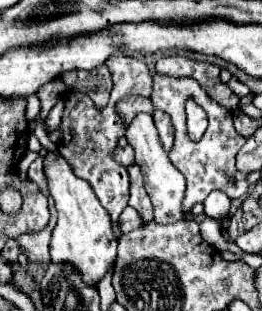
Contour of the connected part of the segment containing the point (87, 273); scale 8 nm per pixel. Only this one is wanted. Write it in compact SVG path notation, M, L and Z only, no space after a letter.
M49 153L45 157L45 175L49 181L49 193L55 199L55 207L59 213L59 221L53 229L49 245L51 261L75 267L83 283L87 283L89 287L97 287L117 257L117 237L115 233L111 233L111 217L101 207L89 183L75 177L69 163L61 155Z

